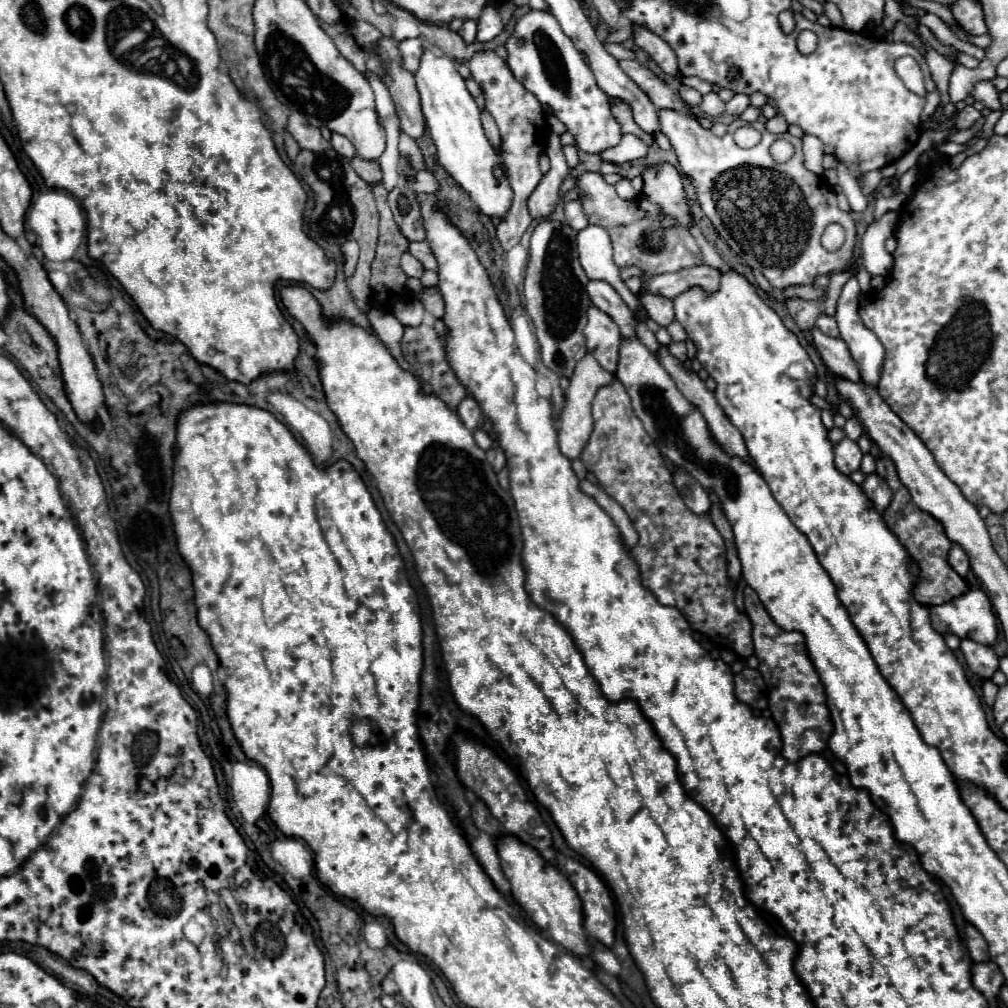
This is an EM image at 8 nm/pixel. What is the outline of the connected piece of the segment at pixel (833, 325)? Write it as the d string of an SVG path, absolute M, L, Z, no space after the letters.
M821 314L821 316L819 316L819 320L817 320L817 328L819 328L823 334L827 334L827 336L833 336L833 338L837 338L837 336L839 336L837 322L835 322L831 316Z

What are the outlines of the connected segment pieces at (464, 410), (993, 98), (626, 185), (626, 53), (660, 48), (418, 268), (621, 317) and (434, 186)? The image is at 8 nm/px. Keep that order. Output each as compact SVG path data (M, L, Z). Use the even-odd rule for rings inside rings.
M465 396L463 400L461 400L461 404L457 406L457 414L461 416L461 420L463 420L463 424L469 428L469 430L475 430L477 428L477 424L479 424L479 420L481 420L481 408L479 408L479 404L475 402L475 398L473 396Z
M981 80L973 86L973 98L979 100L985 108L989 110L999 110L1001 108L1001 100L999 100L999 90L993 86L991 80Z
M621 178L621 180L615 184L615 190L617 190L617 194L619 194L623 200L635 200L635 198L639 196L637 190L631 186L631 182L625 180L625 178Z
M620 43L605 44L605 48L617 60L631 60L635 54Z
M635 26L635 42L637 46L641 46L657 64L659 68L665 72L665 74L671 74L671 76L679 76L679 64L677 64L677 56L675 52L671 50L671 46L661 40L657 34L641 28L641 26Z
M405 252L405 254L401 256L401 268L403 268L403 272L405 272L407 276L413 276L413 278L421 278L421 274L423 274L423 266L421 266L419 260L413 258L409 252Z
M591 280L589 286L587 286L587 292L589 292L591 302L597 308L601 308L603 312L607 312L617 322L623 338L633 338L635 336L633 314L611 284L607 284L603 280Z
M423 170L423 172L415 172L415 180L413 182L407 182L413 190L417 192L427 192L427 194L433 194L439 190L439 180L435 178L433 172L429 170Z

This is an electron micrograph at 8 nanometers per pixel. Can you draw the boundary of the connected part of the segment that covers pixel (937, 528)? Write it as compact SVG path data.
M877 458L877 474L881 478L885 478L885 482L889 484L889 488L893 490L893 502L889 504L889 508L883 512L883 520L887 522L887 526L893 530L893 534L899 538L899 542L907 548L909 556L919 564L921 568L921 574L919 574L919 582L913 590L913 596L919 604L923 606L939 606L939 604L945 604L947 600L953 600L961 594L965 594L969 590L965 578L961 578L947 562L947 556L949 556L949 550L953 546L953 542L947 538L945 534L945 528L939 524L939 520L935 520L931 514L919 510L907 488L901 484L899 476L897 476L897 470L895 470L895 464L893 460L889 458Z

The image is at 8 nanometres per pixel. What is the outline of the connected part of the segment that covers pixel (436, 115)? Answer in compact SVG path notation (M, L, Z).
M425 50L421 56L419 70L415 72L415 84L421 94L421 106L427 120L429 136L437 146L439 162L471 196L471 200L485 216L503 218L513 200L509 178L493 178L493 166L503 164L503 158L499 152L493 150L493 146L485 138L479 120L479 108L469 90L465 88L465 80L459 76L455 62L447 56L435 56L431 50Z

